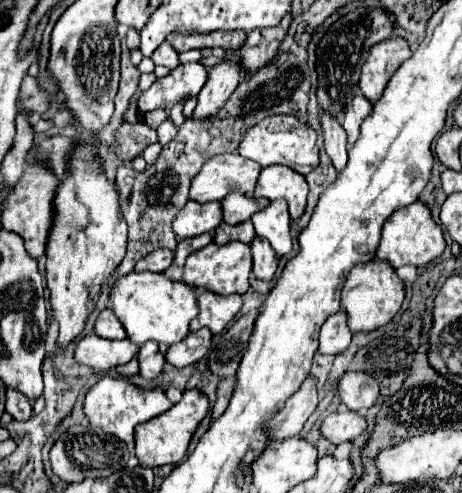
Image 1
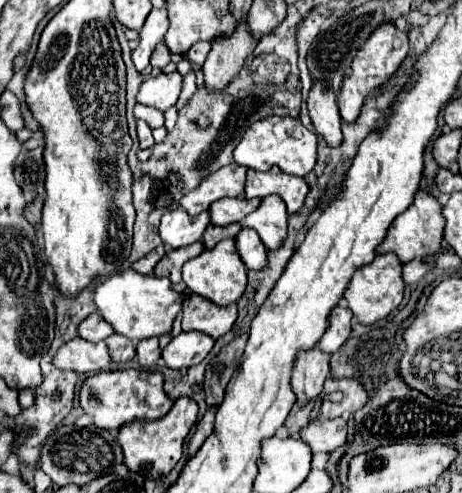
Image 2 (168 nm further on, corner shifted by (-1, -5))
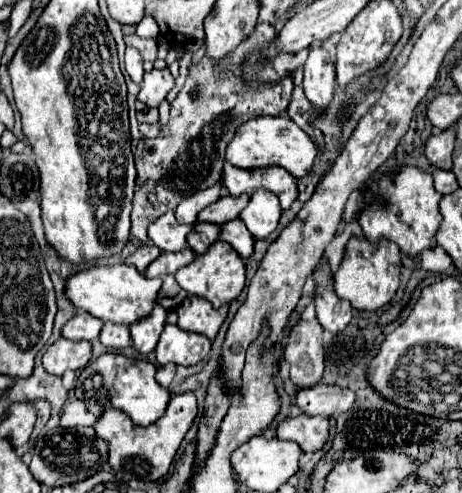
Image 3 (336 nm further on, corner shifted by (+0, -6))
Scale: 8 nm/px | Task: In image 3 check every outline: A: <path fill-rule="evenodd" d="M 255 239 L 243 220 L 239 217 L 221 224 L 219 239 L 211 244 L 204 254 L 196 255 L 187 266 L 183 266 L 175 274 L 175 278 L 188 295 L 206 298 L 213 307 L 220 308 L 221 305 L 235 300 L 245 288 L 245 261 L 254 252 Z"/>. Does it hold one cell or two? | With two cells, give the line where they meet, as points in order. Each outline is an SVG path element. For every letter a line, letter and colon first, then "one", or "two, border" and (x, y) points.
A: two, border (218, 240), (225, 241), (244, 261)

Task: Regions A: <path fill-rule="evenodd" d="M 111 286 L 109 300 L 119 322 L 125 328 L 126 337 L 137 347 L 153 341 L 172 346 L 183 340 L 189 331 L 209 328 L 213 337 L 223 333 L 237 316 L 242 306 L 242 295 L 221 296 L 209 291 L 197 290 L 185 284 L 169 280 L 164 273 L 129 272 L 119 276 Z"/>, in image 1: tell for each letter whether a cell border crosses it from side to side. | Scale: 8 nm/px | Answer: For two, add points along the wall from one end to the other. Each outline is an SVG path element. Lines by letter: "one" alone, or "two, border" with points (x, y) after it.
A: two, border (197, 292), (196, 303), (198, 311), (189, 323), (190, 330)

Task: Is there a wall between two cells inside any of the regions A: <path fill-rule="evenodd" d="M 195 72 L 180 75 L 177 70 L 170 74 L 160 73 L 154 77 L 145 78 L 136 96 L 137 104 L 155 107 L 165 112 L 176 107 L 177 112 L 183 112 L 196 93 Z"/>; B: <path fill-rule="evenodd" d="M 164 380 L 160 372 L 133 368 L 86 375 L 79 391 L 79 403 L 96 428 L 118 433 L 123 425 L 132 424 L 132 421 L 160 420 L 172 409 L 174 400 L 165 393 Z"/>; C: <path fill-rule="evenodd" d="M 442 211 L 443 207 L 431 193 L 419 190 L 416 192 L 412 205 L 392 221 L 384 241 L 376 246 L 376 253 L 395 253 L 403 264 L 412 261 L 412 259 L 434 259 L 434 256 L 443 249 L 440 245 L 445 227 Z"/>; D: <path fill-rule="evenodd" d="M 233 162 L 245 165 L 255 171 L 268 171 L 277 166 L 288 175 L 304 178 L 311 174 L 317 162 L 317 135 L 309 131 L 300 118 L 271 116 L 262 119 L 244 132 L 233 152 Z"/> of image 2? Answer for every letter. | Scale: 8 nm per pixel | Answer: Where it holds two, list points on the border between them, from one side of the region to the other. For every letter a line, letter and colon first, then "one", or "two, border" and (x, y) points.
A: two, border (183, 77), (182, 88), (175, 106)
B: one
C: one
D: one

